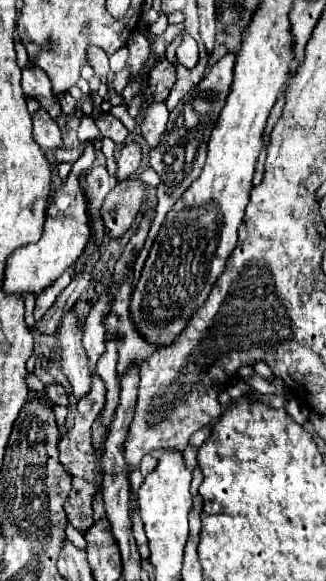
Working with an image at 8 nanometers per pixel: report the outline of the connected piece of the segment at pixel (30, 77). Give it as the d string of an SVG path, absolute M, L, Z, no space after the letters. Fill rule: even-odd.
M28 64L22 68L22 88L26 92L26 96L32 96L40 102L40 106L56 120L62 110L60 110L60 104L56 100L56 96L52 94L52 88L50 88L50 78L44 74L42 68L34 66L34 64Z

